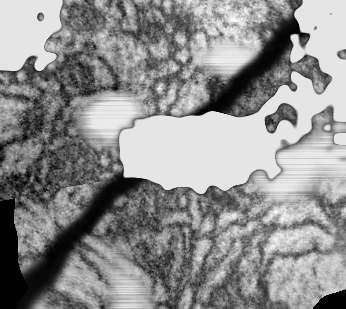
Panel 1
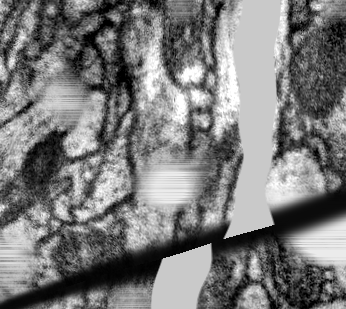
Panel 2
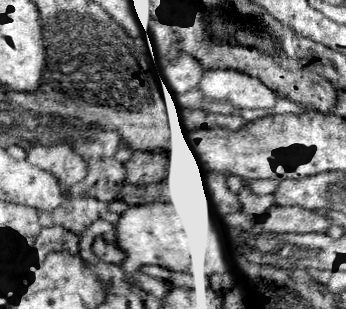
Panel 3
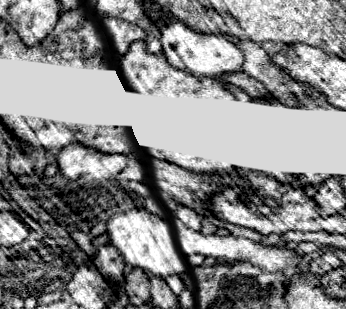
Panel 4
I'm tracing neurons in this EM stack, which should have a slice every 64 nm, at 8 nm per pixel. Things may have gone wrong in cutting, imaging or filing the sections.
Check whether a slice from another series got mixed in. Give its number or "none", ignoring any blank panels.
1

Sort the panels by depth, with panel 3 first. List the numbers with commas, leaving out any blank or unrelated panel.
3, 2, 4

